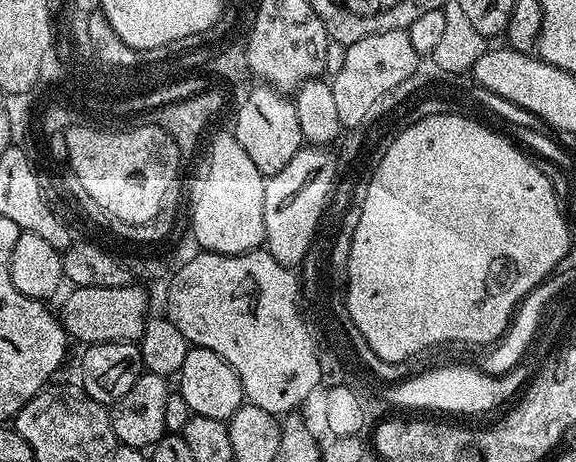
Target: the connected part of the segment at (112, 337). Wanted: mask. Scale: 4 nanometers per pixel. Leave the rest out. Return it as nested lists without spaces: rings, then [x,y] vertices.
[[[131,285],[128,287],[117,287],[116,289],[104,289],[103,287],[74,287],[71,295],[62,303],[60,318],[62,327],[71,340],[79,339],[82,345],[91,343],[133,343],[141,340],[148,312],[146,312],[145,286]]]

